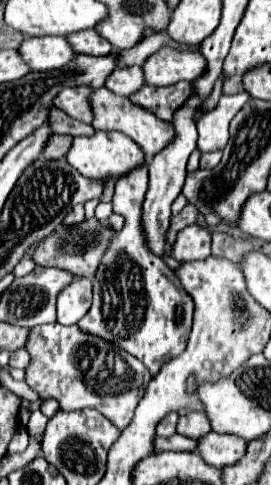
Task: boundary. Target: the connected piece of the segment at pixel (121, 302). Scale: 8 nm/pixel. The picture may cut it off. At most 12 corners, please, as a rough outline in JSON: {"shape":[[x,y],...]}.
{"shape":[[145,168],[115,182],[127,222],[77,326],[155,376],[187,346],[193,298],[145,252]]}

